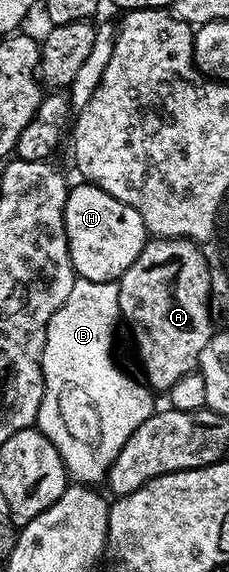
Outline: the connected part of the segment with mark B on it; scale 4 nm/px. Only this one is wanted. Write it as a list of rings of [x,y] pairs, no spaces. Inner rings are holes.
[[[77,278],[74,288],[70,288],[70,296],[66,296],[66,304],[62,304],[62,308],[50,316],[40,361],[44,395],[38,408],[35,429],[42,431],[46,440],[58,448],[58,456],[62,456],[69,479],[73,483],[91,487],[107,479],[114,460],[118,460],[118,452],[122,452],[122,444],[126,444],[126,440],[130,440],[130,436],[134,436],[134,432],[138,432],[140,425],[154,412],[153,393],[139,381],[136,383],[130,375],[123,374],[119,364],[112,359],[112,337],[116,334],[116,322],[118,326],[121,321],[119,291],[116,282]]]

